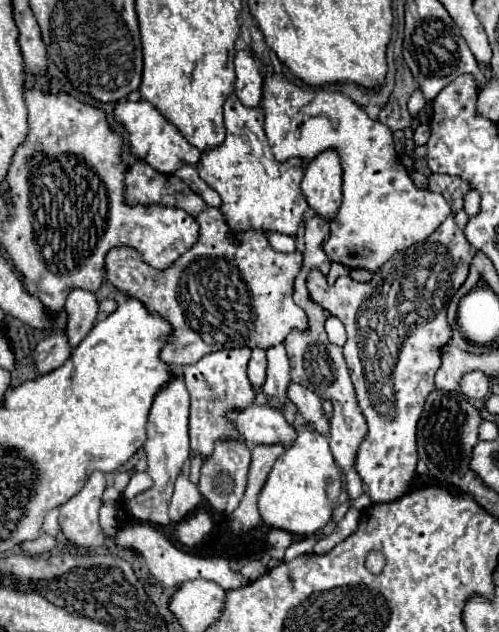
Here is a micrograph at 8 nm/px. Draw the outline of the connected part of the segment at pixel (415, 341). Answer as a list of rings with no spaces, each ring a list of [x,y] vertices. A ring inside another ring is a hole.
[[[432,174],[428,188],[432,192],[440,192],[450,202],[452,214],[438,226],[438,230],[424,244],[416,246],[416,252],[412,250],[412,268],[428,270],[428,276],[422,280],[416,280],[416,286],[402,286],[398,278],[394,278],[394,268],[402,264],[398,260],[392,260],[388,264],[390,266],[388,272],[380,268],[368,284],[354,282],[350,276],[342,276],[336,280],[334,286],[328,286],[326,276],[322,276],[318,270],[312,270],[308,274],[308,290],[312,300],[320,304],[324,310],[328,310],[332,316],[340,318],[348,332],[348,340],[344,344],[344,356],[352,374],[358,404],[368,422],[368,434],[358,450],[356,470],[364,480],[364,484],[368,486],[368,494],[372,502],[392,502],[404,496],[410,488],[410,482],[416,472],[416,462],[418,462],[416,426],[424,410],[426,396],[434,390],[434,374],[440,368],[440,348],[450,340],[450,326],[446,322],[448,300],[464,284],[468,276],[468,266],[472,260],[470,244],[464,232],[454,222],[454,214],[462,210],[462,200],[470,190],[470,184],[458,176]]]

